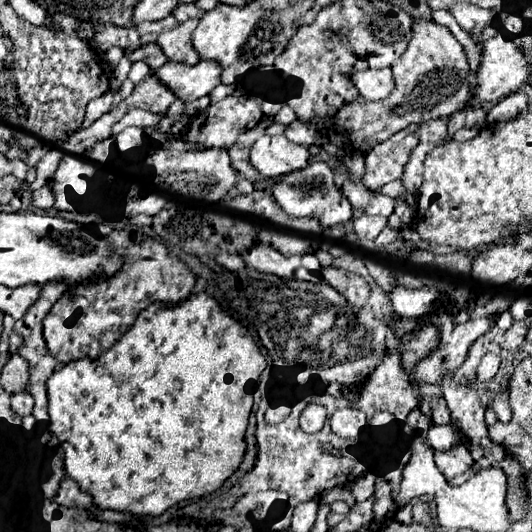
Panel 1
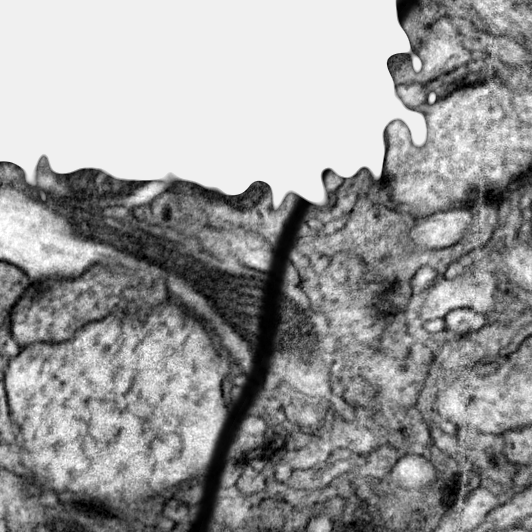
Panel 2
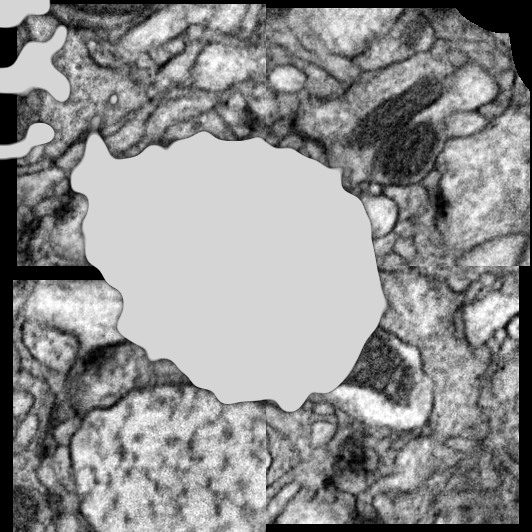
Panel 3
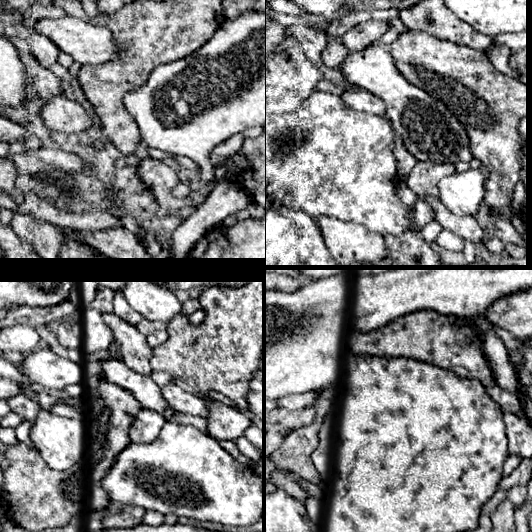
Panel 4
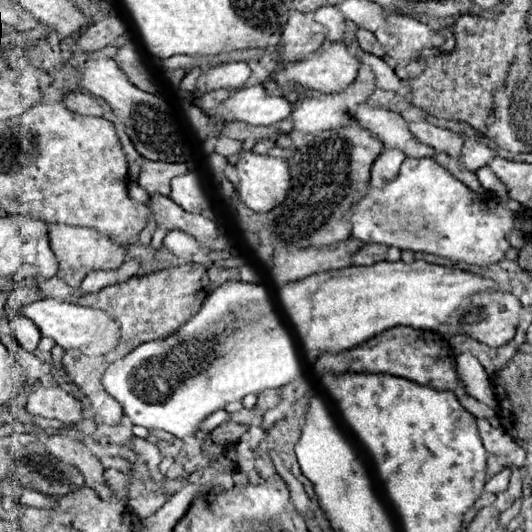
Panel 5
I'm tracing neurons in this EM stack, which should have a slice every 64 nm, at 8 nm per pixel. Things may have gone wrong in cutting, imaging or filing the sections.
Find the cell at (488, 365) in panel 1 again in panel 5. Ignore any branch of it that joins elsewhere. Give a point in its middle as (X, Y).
(94, 333)

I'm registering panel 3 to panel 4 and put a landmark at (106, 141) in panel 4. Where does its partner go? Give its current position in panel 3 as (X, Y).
(462, 419)

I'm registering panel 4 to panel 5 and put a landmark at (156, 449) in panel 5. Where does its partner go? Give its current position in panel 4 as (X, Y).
(172, 172)

